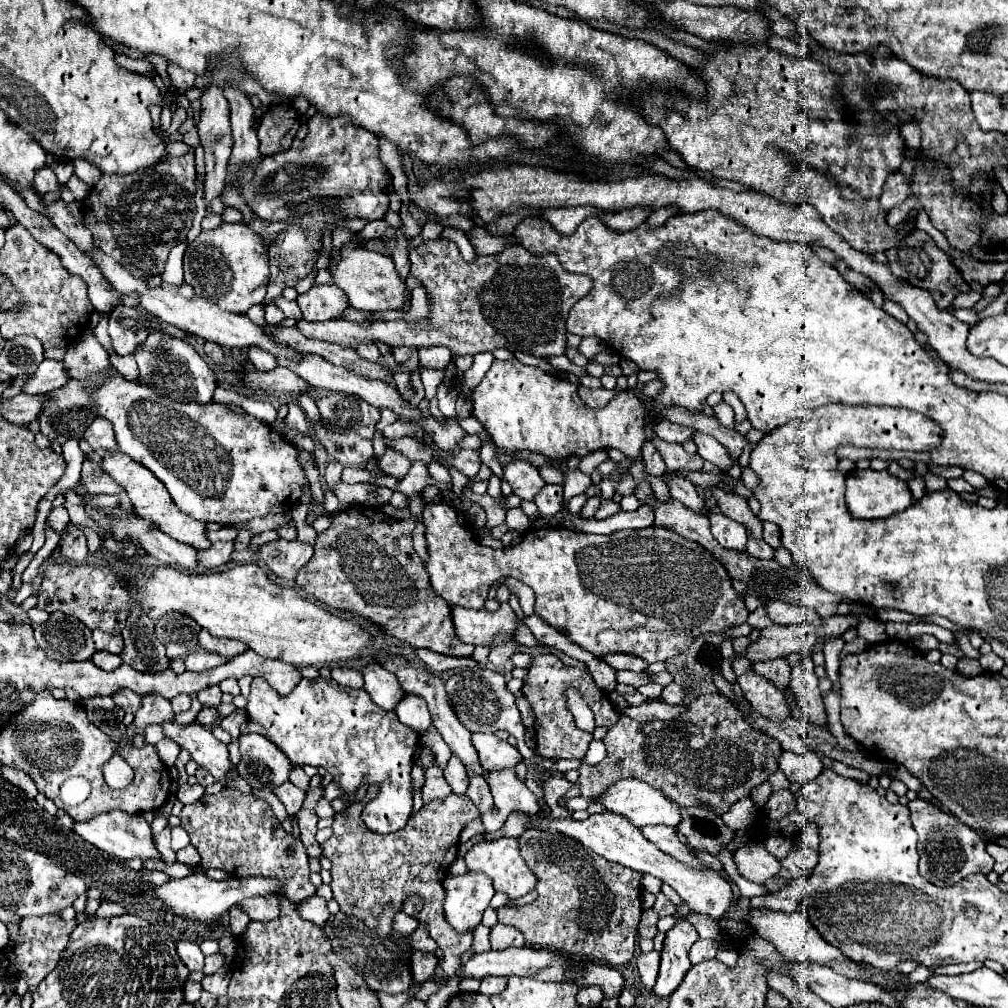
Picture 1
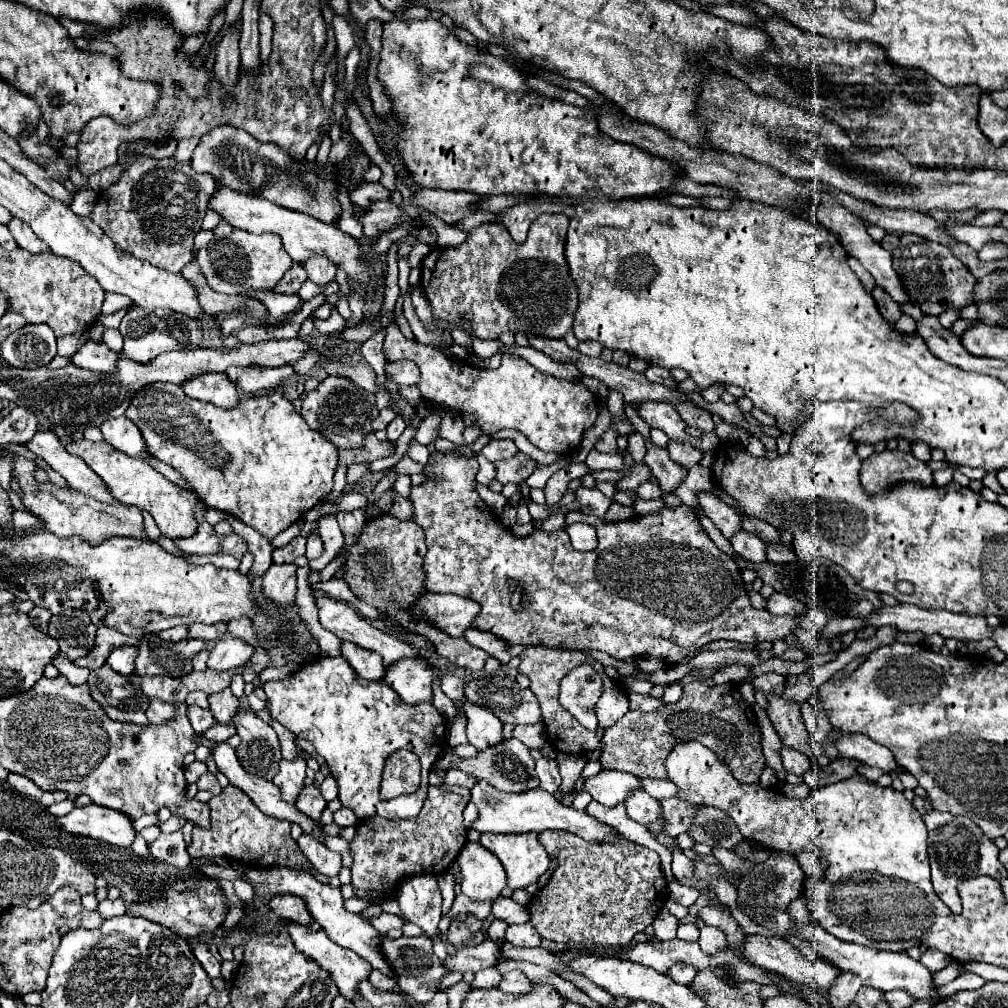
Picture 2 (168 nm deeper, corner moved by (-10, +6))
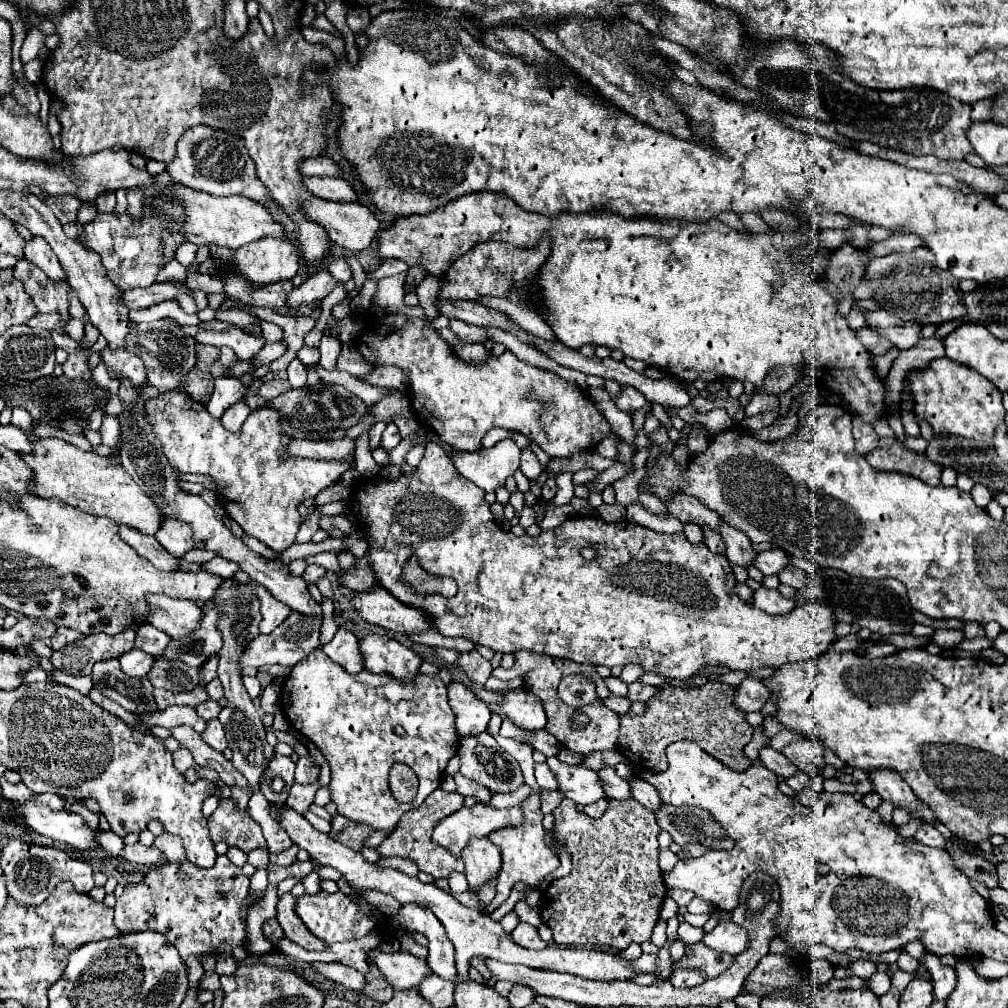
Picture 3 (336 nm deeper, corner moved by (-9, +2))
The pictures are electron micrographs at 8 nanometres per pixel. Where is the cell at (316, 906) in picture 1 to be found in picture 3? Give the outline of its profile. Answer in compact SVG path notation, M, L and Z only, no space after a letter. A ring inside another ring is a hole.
M372 951L368 961L376 963L380 971L384 971L386 979L392 987L398 989L418 989L420 981L428 977L432 971L424 959L418 959L410 953L382 953Z

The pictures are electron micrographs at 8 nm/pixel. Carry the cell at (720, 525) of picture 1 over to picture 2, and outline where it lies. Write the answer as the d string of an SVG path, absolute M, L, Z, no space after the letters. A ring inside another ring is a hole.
M745 529L737 531L731 539L731 547L745 559L751 561L765 561L765 543L761 541L761 537L757 533L749 533Z

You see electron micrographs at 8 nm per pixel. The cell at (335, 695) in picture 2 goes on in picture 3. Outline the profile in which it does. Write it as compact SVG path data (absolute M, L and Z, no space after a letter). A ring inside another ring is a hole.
M322 649L312 651L302 663L298 663L282 687L282 711L286 713L290 725L308 737L328 759L332 769L330 781L330 797L338 805L338 813L356 821L372 825L374 829L392 829L398 825L400 817L412 809L416 809L434 789L440 785L440 775L444 773L448 761L456 755L458 749L458 733L454 727L454 715L448 705L446 685L436 675L422 675L414 681L400 681L392 675L378 675L370 671L360 671L356 675L346 673L338 663L334 663ZM402 725L406 735L394 735L394 727ZM394 763L408 765L418 781L420 795L412 803L400 803L392 797L388 789L388 771Z

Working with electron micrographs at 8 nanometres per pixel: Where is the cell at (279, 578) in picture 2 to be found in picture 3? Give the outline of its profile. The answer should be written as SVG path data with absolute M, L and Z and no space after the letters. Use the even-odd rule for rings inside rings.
M238 571L236 575L234 575L238 581L244 581L244 583L250 583L250 587L254 587L256 591L258 591L258 597L260 597L260 603L262 603L262 607L260 607L260 613L262 613L262 621L260 621L260 633L264 633L264 635L268 635L268 633L272 633L288 615L290 615L290 607L286 607L284 603L280 603L278 599L274 599L266 589L262 589L262 587L258 587L258 583L254 583L254 581L250 581L248 579L248 575L244 573L244 571Z

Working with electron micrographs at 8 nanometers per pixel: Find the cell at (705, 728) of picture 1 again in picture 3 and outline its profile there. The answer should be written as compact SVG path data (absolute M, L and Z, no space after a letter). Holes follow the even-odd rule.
M708 681L702 687L682 687L682 685L662 685L654 699L646 703L646 711L642 715L620 715L620 737L618 749L630 761L634 771L666 771L666 747L680 739L690 739L698 743L710 757L718 759L722 765L732 771L746 771L752 763L744 757L744 745L750 743L754 729L746 723L742 711L734 711L734 687L724 683Z

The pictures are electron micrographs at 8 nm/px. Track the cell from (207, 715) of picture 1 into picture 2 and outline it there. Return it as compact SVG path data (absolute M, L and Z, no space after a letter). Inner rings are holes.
M189 707L187 715L189 715L189 721L191 721L191 725L193 725L195 733L199 733L199 735L201 735L201 733L205 733L209 727L213 727L213 725L215 725L215 717L213 717L213 713L211 713L209 709Z

